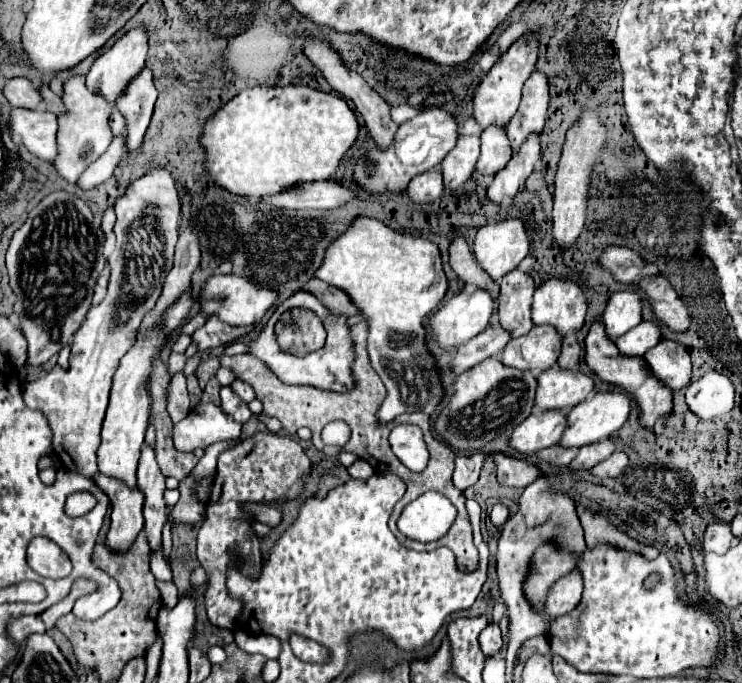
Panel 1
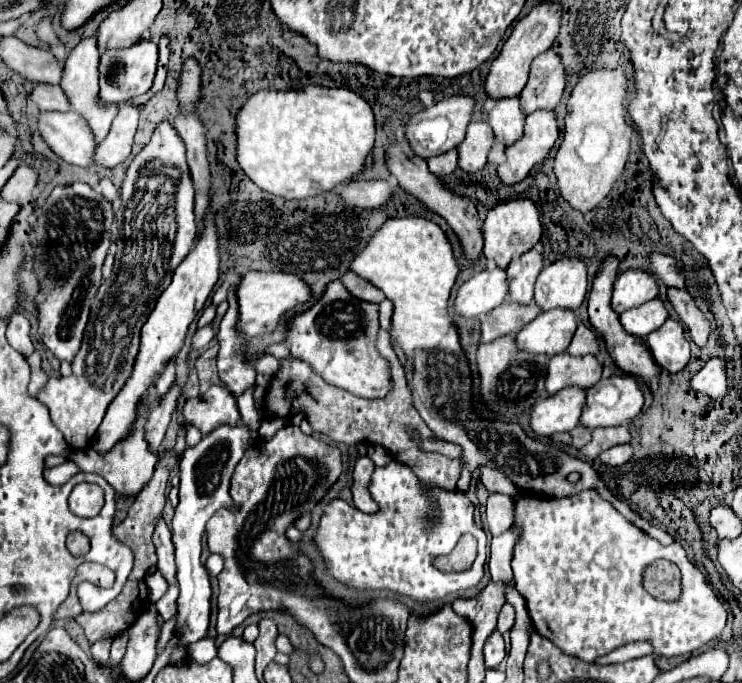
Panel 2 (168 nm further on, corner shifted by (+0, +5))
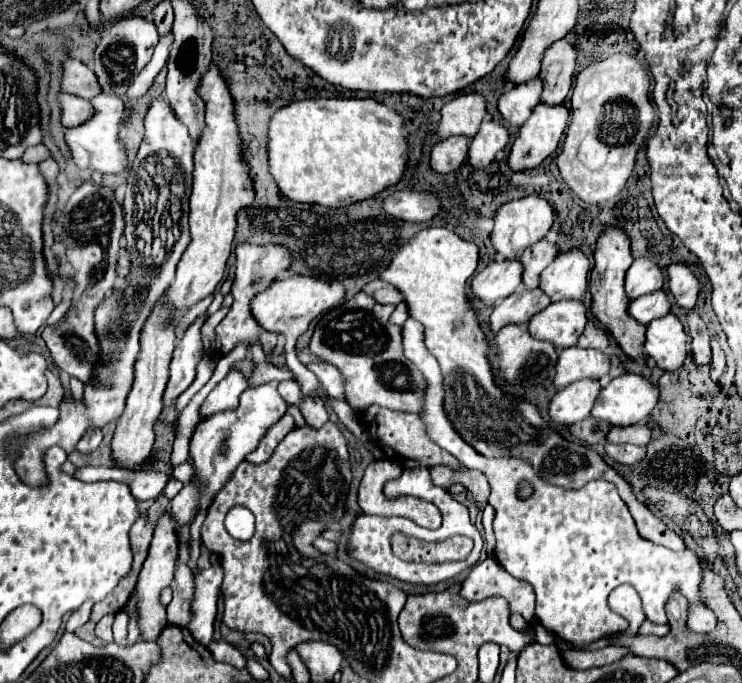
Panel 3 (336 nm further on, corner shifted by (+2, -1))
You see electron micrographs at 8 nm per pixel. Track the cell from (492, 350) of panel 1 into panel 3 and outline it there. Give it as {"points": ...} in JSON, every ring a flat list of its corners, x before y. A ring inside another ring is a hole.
{"points":[[521,286,493,308,493,314,489,318,491,332,497,334,503,326,509,324,527,324,537,312,545,310,549,304,551,300,545,294,541,294,539,288,525,290]]}

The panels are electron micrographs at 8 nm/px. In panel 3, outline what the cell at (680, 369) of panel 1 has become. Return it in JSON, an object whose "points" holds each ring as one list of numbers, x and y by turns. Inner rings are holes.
{"points":[[667,314,657,318,647,328,647,354,665,372,675,372,683,366,687,356,687,334,677,316]]}

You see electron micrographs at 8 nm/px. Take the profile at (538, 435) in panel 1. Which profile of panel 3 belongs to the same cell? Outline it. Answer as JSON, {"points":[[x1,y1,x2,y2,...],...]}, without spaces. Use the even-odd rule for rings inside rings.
{"points":[[579,380,559,390,549,404,549,418,555,424,571,426,589,416,601,386,597,380]]}

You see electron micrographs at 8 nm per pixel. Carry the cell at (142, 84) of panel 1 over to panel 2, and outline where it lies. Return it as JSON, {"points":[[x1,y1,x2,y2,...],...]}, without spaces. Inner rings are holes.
{"points":[[141,40,129,48,109,48,99,60,99,96,107,102,129,100,145,94,157,70,157,44,153,40]]}

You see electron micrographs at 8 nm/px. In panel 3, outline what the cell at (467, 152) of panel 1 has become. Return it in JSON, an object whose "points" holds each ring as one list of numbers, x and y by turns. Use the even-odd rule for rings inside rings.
{"points":[[483,122,481,130,469,142,467,160,473,168,485,170,493,160,495,154,501,152,509,142,509,132,499,122]]}

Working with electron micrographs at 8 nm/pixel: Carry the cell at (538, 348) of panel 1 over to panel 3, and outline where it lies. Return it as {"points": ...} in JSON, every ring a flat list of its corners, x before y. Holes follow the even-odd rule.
{"points":[[581,300,551,302,541,314,535,314,527,330,533,338,543,342,553,342,559,350,575,346,587,324,585,306]]}

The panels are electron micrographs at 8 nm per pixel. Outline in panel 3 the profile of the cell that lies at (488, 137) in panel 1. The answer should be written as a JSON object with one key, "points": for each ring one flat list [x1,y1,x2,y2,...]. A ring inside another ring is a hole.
{"points":[[529,80,525,84,513,86,501,94,497,110,503,122,511,128,521,128,523,122,529,118,533,106,537,106,541,96,541,80]]}

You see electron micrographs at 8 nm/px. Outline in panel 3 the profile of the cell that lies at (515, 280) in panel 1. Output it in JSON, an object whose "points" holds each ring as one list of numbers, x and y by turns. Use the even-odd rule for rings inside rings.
{"points":[[541,240,533,246,529,246,529,250,525,250,519,258,519,262,523,264,523,286,527,290,535,290,539,284,539,274,555,260,557,256,557,246,549,244,547,240]]}

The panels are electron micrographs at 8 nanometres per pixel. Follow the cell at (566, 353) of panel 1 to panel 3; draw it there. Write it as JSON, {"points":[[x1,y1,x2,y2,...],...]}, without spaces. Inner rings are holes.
{"points":[[589,322,589,324,585,326,585,332,581,334,577,346,607,352,607,348,609,348,609,336,607,336,605,330,601,330,601,328,597,328,593,322]]}

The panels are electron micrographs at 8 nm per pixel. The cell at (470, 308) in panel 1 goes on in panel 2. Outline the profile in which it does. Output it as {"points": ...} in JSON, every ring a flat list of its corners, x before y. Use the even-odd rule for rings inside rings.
{"points":[[501,268,483,270,483,272,471,276,459,288,457,298,455,298,455,310,457,310,457,314,461,314,465,318,477,318,479,314,487,314,493,308,497,308,499,304,503,304,505,298,507,298,507,292,509,292,509,282,507,282,507,272,505,270,501,270]]}

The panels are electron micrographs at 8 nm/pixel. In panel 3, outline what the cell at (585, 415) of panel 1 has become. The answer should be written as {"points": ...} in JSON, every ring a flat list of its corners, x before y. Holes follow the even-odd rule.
{"points":[[623,374,623,376,613,378,605,388,601,388,601,394,597,396,597,402,591,410,591,416,603,422,609,422,609,426,639,424,649,418,657,400,659,400,659,390,649,380,637,374]]}

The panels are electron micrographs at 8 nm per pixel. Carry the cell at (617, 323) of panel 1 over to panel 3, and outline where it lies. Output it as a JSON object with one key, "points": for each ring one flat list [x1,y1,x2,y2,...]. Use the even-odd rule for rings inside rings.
{"points":[[637,258,625,274,625,292,629,300,661,290,663,274,653,258]]}

